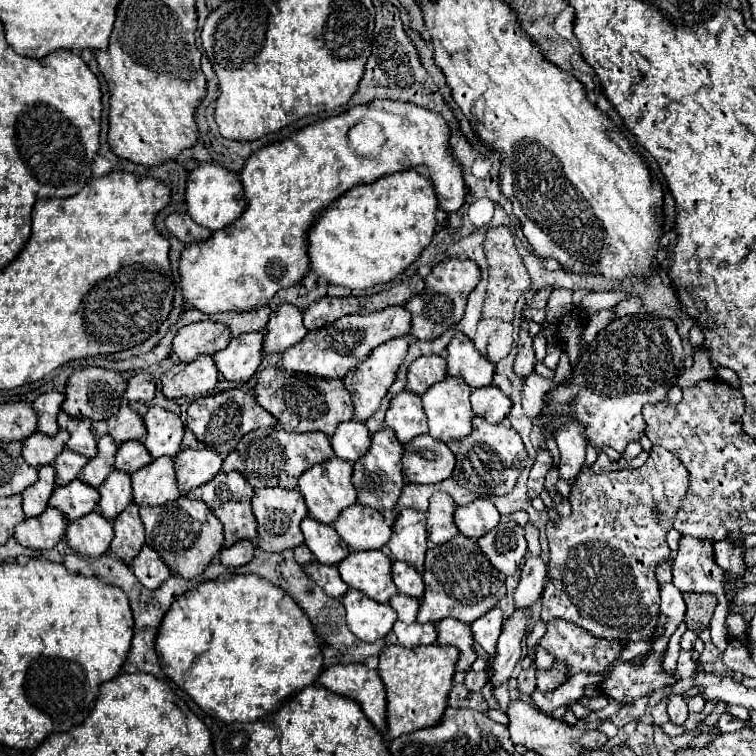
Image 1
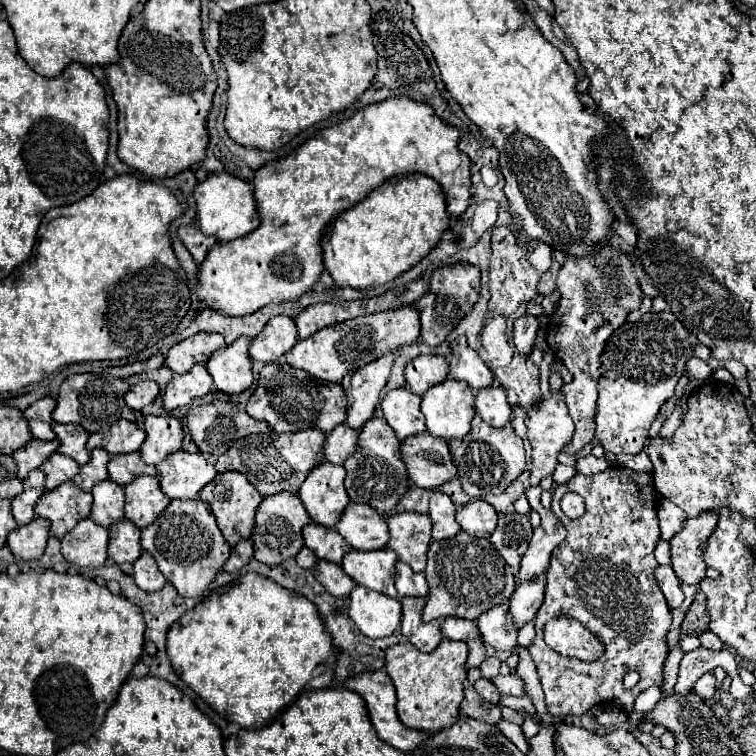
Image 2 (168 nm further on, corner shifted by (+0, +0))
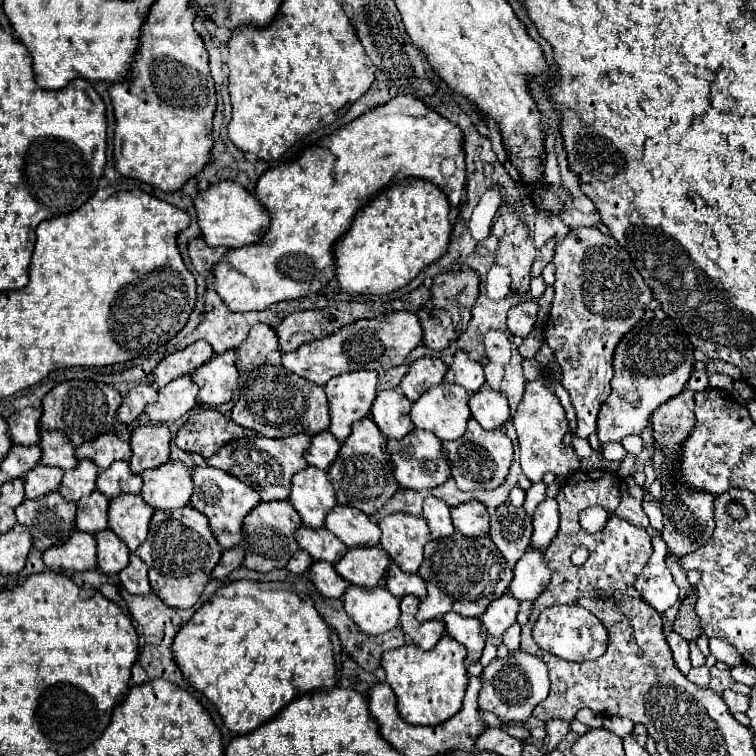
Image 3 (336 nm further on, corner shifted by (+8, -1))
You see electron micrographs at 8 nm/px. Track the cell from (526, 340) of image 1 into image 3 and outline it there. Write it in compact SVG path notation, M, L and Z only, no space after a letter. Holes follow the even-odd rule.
M535 298L521 300L517 306L513 306L507 316L507 328L511 330L511 334L517 338L525 338L533 330L533 324L537 322L537 310L539 300Z

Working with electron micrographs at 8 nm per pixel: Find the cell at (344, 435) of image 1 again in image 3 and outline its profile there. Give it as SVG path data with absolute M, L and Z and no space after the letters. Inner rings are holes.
M321 432L321 434L313 436L311 446L309 446L309 450L305 452L305 460L307 460L309 466L327 470L327 468L333 464L333 460L337 458L339 446L341 446L341 444L337 442L337 438L333 438L331 432Z

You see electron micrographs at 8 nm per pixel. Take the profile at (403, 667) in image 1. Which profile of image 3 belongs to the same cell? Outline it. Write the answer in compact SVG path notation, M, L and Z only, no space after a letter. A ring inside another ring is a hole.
M445 634L429 652L415 644L389 650L381 658L381 666L387 672L387 684L397 696L397 710L405 722L437 726L461 710L469 676L465 670L465 646L461 646L455 638Z

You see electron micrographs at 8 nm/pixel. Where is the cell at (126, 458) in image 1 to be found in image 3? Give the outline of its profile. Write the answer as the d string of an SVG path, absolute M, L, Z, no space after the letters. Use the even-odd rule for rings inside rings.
M113 462L113 466L99 472L97 478L97 490L109 500L117 498L119 494L139 494L141 484L141 476L131 474L127 462Z

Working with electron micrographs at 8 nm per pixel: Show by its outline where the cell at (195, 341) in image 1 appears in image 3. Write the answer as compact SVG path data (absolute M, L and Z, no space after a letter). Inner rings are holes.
M193 342L185 350L179 350L159 362L159 366L153 372L153 378L155 378L153 386L163 388L165 384L169 384L171 380L175 380L179 376L193 374L193 370L197 370L211 358L213 358L211 346L207 346L205 342Z

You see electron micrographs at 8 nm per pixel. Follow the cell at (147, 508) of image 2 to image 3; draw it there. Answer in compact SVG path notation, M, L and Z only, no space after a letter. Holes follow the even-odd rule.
M121 494L109 504L109 528L127 544L129 552L135 552L147 538L149 520L153 508L147 506L139 494Z

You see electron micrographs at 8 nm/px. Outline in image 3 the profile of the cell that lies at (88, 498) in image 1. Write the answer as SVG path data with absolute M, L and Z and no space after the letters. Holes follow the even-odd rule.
M59 492L23 500L15 508L17 522L29 530L33 548L39 552L69 540L75 530L75 512L77 504L65 500Z

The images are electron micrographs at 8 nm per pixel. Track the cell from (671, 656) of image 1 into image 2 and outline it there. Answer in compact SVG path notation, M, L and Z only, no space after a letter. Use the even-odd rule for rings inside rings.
M653 685L640 693L635 700L633 712L629 715L630 722L637 724L639 721L641 721L640 718L643 716L643 714L651 711L660 700L661 696L661 690L656 685Z

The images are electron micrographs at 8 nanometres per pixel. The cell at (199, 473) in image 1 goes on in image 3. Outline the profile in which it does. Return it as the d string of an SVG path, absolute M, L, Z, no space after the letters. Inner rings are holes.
M169 460L155 470L145 470L141 478L141 498L151 508L175 510L189 504L189 498L193 494L193 478L191 470L183 462Z

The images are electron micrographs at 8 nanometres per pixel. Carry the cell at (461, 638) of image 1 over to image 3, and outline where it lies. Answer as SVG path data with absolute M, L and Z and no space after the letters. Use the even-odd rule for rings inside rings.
M449 612L443 616L443 622L447 628L447 634L453 636L457 642L461 642L467 648L465 662L467 664L477 662L481 658L481 652L485 648L485 638L487 638L487 632L481 626L481 620L479 618L465 618L455 612Z

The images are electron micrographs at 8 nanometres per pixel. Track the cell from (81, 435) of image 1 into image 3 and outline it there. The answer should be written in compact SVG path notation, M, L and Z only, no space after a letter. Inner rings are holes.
M43 430L41 434L41 464L45 466L55 466L63 470L73 470L79 460L75 458L75 448L69 442L69 438L61 432L47 432Z

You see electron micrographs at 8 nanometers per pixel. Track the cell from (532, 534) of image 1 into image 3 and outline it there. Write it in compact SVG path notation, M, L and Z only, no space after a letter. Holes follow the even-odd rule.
M541 480L541 482L533 482L531 488L527 490L527 496L525 496L525 504L523 504L523 508L525 508L525 512L527 512L529 516L533 516L537 504L543 502L543 500L547 498L545 492L547 492L547 484L545 484L543 480Z

